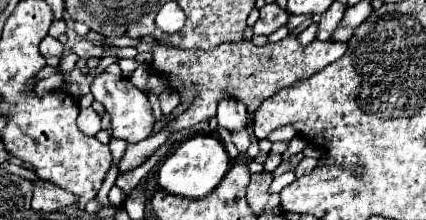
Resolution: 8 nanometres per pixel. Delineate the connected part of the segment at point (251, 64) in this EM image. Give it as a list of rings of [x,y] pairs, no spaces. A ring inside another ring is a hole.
[[[288,34],[284,40],[280,40],[276,44],[268,42],[266,46],[254,46],[252,42],[242,40],[234,46],[216,46],[212,50],[180,50],[180,48],[168,48],[162,44],[154,44],[150,48],[152,70],[156,70],[164,78],[174,76],[174,78],[182,80],[182,88],[178,88],[180,96],[184,96],[190,90],[190,86],[198,86],[198,92],[192,98],[192,102],[188,104],[188,108],[180,116],[176,116],[176,126],[172,130],[158,132],[139,143],[127,146],[122,160],[118,162],[120,172],[128,172],[128,170],[132,170],[132,166],[142,164],[144,158],[154,154],[159,147],[166,143],[172,132],[190,128],[198,122],[214,118],[216,106],[222,98],[234,98],[234,100],[242,102],[246,106],[248,114],[254,116],[254,112],[258,110],[258,106],[264,100],[272,98],[282,88],[290,88],[302,80],[308,80],[310,76],[314,76],[316,72],[326,68],[328,64],[340,60],[344,56],[346,48],[348,48],[348,42],[334,42],[334,40],[326,40],[326,42],[314,40],[308,46],[300,46],[296,34]]]

